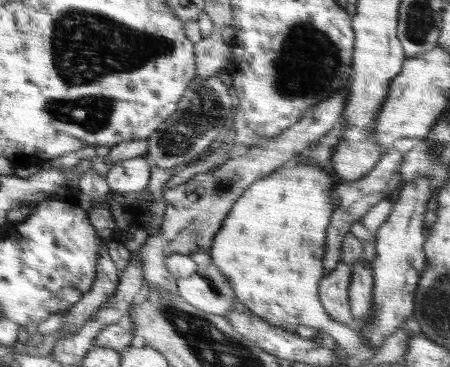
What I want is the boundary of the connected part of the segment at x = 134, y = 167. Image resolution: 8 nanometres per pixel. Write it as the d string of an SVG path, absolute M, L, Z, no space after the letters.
M144 156L113 163L105 175L112 192L134 193L147 188L151 161Z

